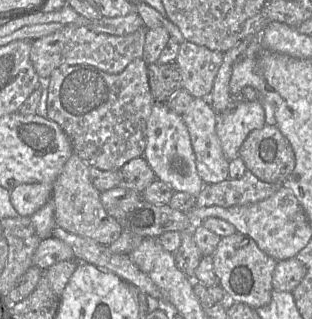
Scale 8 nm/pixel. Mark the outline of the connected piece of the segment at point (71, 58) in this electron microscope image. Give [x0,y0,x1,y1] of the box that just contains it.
[30,26,146,78]

